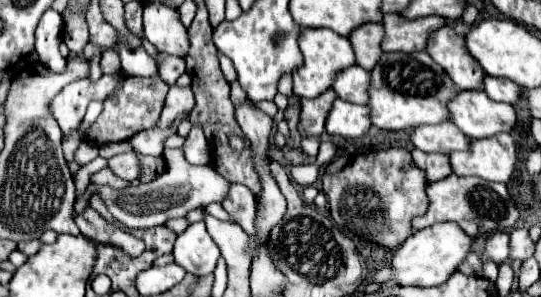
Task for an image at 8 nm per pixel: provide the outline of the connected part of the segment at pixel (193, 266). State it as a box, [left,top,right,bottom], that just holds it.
[172,221,220,277]

